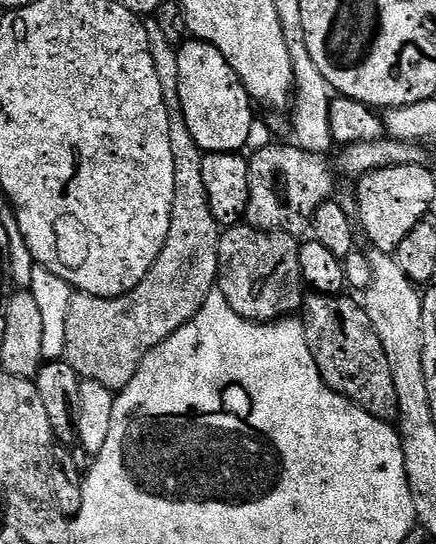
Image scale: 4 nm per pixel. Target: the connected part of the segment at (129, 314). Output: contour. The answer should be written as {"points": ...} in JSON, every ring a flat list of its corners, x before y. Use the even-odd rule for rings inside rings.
{"points":[[155,20,145,22,145,31,149,34,155,72,159,76,159,84,163,84,163,96,171,120,171,156,175,156,175,200,171,212,171,228,167,232,163,252,159,252,151,272,143,276,143,280,130,294,118,298,100,298,77,292,71,300,71,308,67,308,67,348,64,361,71,364,78,378,103,384,103,388,114,392,119,392,127,384,131,384,135,372,139,372,139,364,143,364,145,357,159,344,163,344,163,340,179,332,179,328,183,328,183,324,190,322,199,312,199,308,203,308,203,300,207,300,207,296,217,284,217,245,222,235,207,204,207,188,203,188,203,152,195,144,187,128,187,120,183,116,179,100,177,50,169,43,167,36,159,32,159,24]]}

